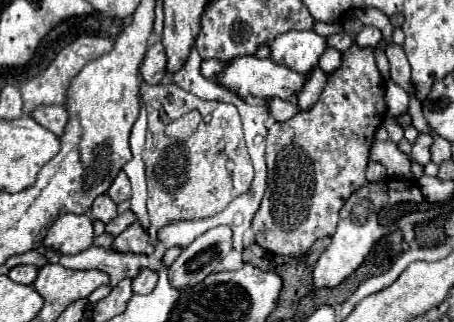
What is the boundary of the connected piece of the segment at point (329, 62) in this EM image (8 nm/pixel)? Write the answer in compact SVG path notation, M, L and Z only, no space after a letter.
M328 47L328 49L324 51L324 55L320 57L318 67L320 67L322 71L326 71L326 73L332 73L332 71L336 71L336 67L340 67L340 63L342 63L342 53L336 51L334 47Z

